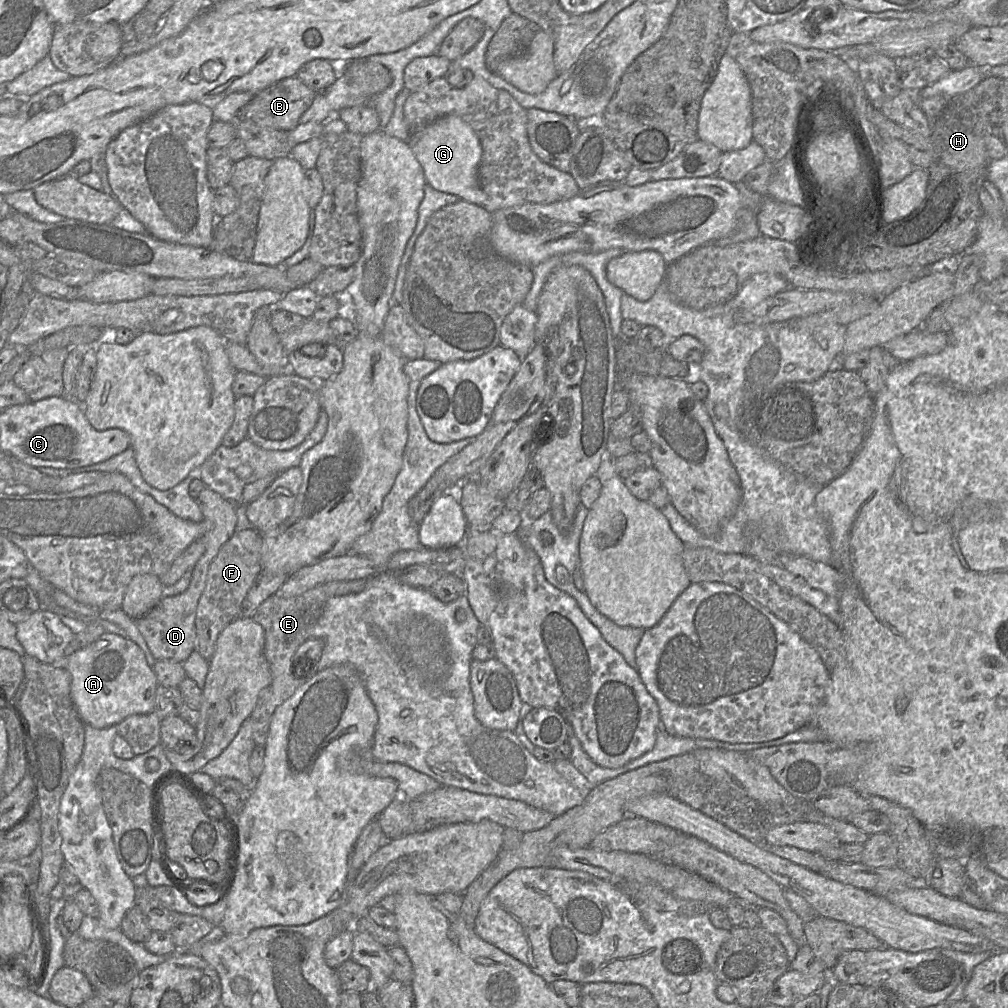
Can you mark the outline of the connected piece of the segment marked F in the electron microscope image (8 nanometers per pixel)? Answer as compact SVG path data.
M256 529L235 531L210 564L206 586L199 599L195 617L196 650L207 661L214 655L220 633L240 616L242 602L262 571L262 546L263 537Z

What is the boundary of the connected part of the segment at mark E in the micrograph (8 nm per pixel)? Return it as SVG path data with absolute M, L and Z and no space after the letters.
M368 579L332 581L294 597L284 598L273 594L255 611L252 618L264 629L264 654L272 676L270 684L260 693L250 715L252 739L256 746L265 746L274 711L304 683L294 676L292 659L297 649L311 638L311 629L322 615L327 601L333 597L359 593L366 588L367 583Z

